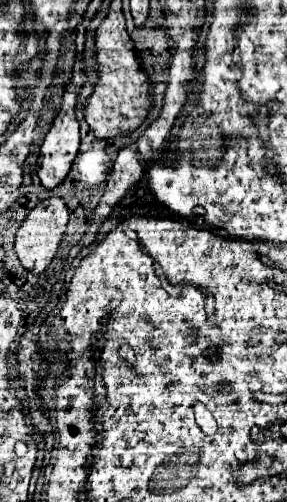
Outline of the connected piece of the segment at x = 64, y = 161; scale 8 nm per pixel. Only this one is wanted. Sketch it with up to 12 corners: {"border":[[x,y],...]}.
{"border":[[62,102],[40,146],[48,190],[66,178],[80,146],[76,102]]}

